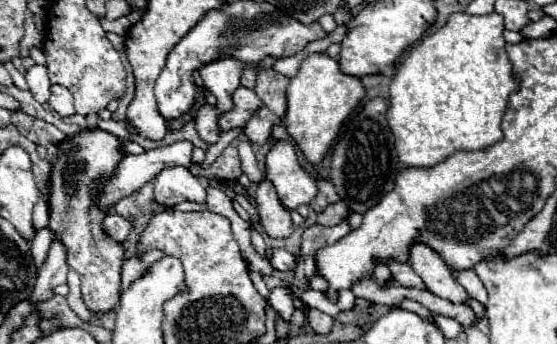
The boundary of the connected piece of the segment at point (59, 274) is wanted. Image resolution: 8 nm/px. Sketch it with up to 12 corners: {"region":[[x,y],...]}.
{"region":[[53,242],[29,300],[47,300],[67,282],[61,242]]}

